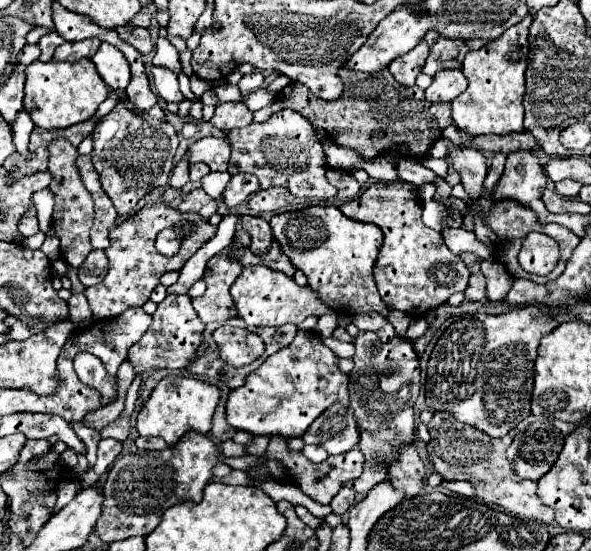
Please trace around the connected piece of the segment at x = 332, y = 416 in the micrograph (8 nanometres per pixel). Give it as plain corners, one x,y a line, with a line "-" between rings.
335,404
327,408
303,434
305,444
319,444
329,454
345,454
359,442
359,432
353,414

